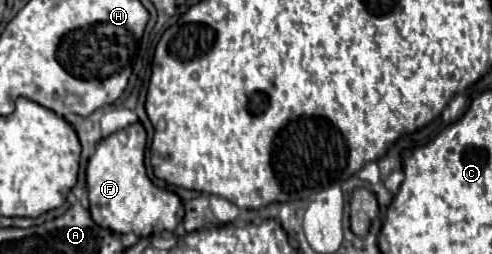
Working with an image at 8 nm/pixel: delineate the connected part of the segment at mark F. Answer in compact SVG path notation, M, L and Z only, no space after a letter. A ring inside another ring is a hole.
M135 122L123 130L113 132L111 136L103 138L95 148L95 154L89 158L89 164L87 164L87 192L89 192L89 202L91 202L89 210L91 210L91 218L101 228L113 230L117 234L133 232L135 236L149 236L149 234L155 234L161 230L173 232L175 226L181 222L181 218L183 218L181 198L175 192L155 186L145 172L145 160L143 160L145 144L147 144L147 132L141 122Z

